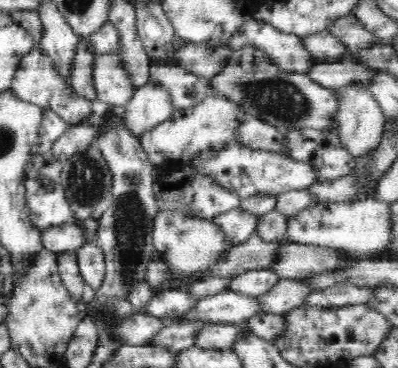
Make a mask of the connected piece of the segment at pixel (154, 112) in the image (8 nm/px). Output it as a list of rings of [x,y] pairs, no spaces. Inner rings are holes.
[[[150,78],[144,86],[138,88],[137,96],[125,110],[124,124],[139,137],[142,133],[168,120],[174,110],[170,89]]]

